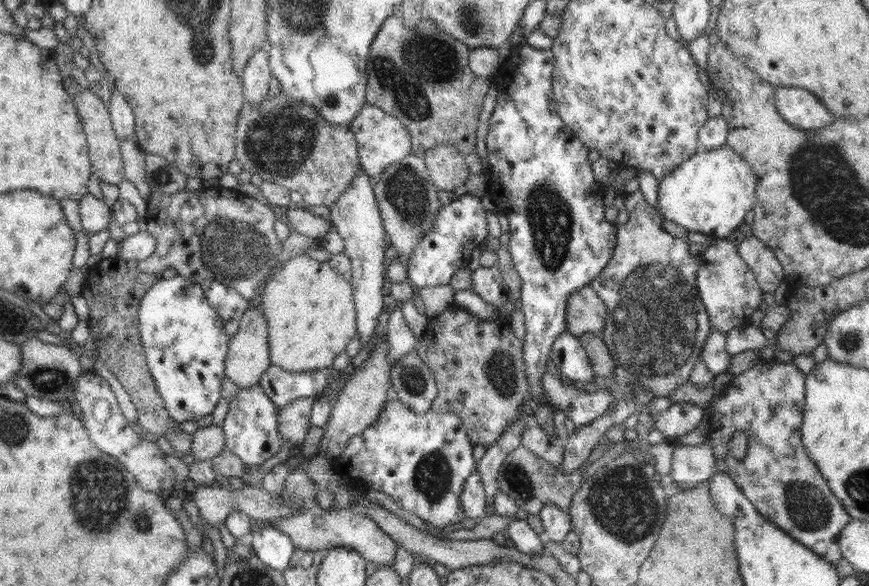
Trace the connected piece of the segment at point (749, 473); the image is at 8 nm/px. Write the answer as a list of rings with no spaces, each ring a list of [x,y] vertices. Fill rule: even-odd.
[[[761,359],[752,368],[745,370],[742,374],[732,377],[730,381],[728,390],[718,399],[714,401],[714,408],[709,414],[709,430],[708,437],[712,437],[709,445],[712,448],[712,452],[715,457],[722,458],[727,466],[727,471],[725,472],[732,480],[737,484],[737,487],[742,491],[742,494],[750,500],[750,502],[756,507],[756,510],[772,524],[775,524],[780,530],[783,530],[788,536],[791,536],[794,540],[797,540],[800,544],[803,544],[806,548],[809,548],[812,552],[815,552],[820,558],[827,560],[832,565],[838,564],[838,561],[843,558],[839,544],[839,534],[841,530],[851,521],[846,509],[843,507],[841,502],[832,494],[826,479],[822,476],[822,473],[818,470],[818,467],[812,462],[809,454],[806,453],[804,449],[804,444],[801,441],[801,424],[803,423],[803,410],[805,405],[805,380],[807,375],[802,373],[796,365],[792,362],[779,362],[778,360],[772,360],[772,363]],[[738,430],[743,430],[748,435],[748,451],[746,456],[742,459],[736,459],[732,457],[730,450],[728,450],[728,442],[730,442],[730,437],[734,432]]]

